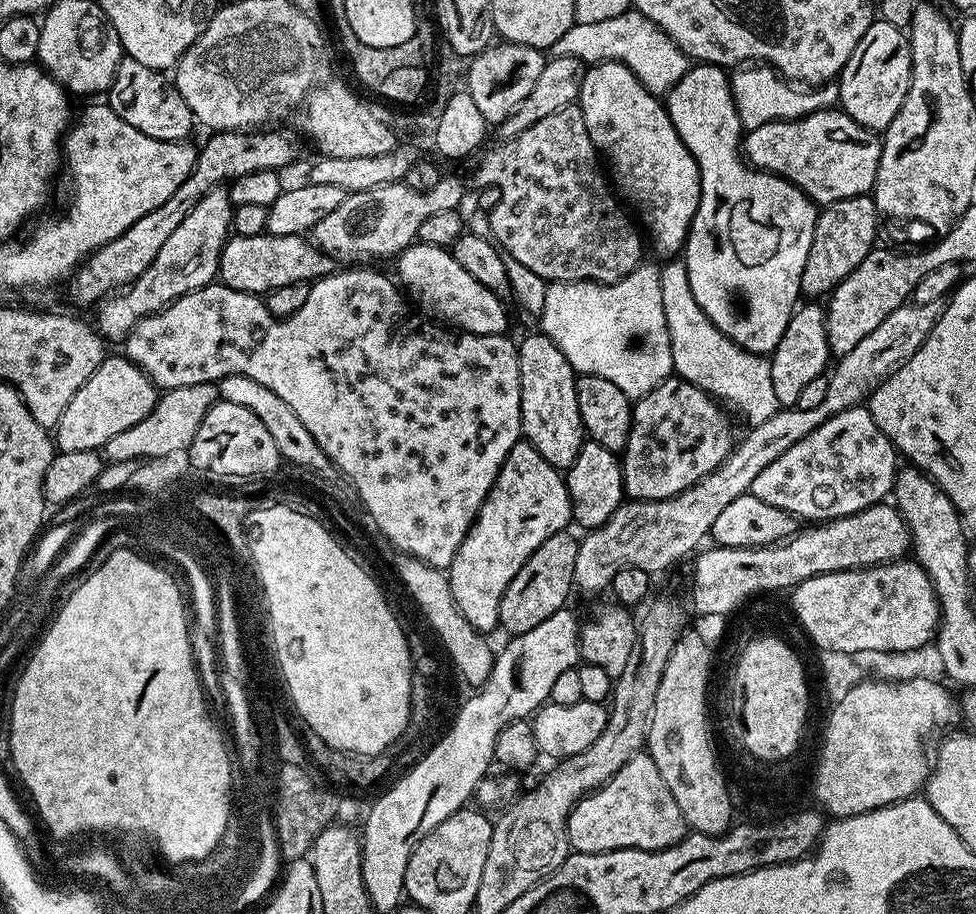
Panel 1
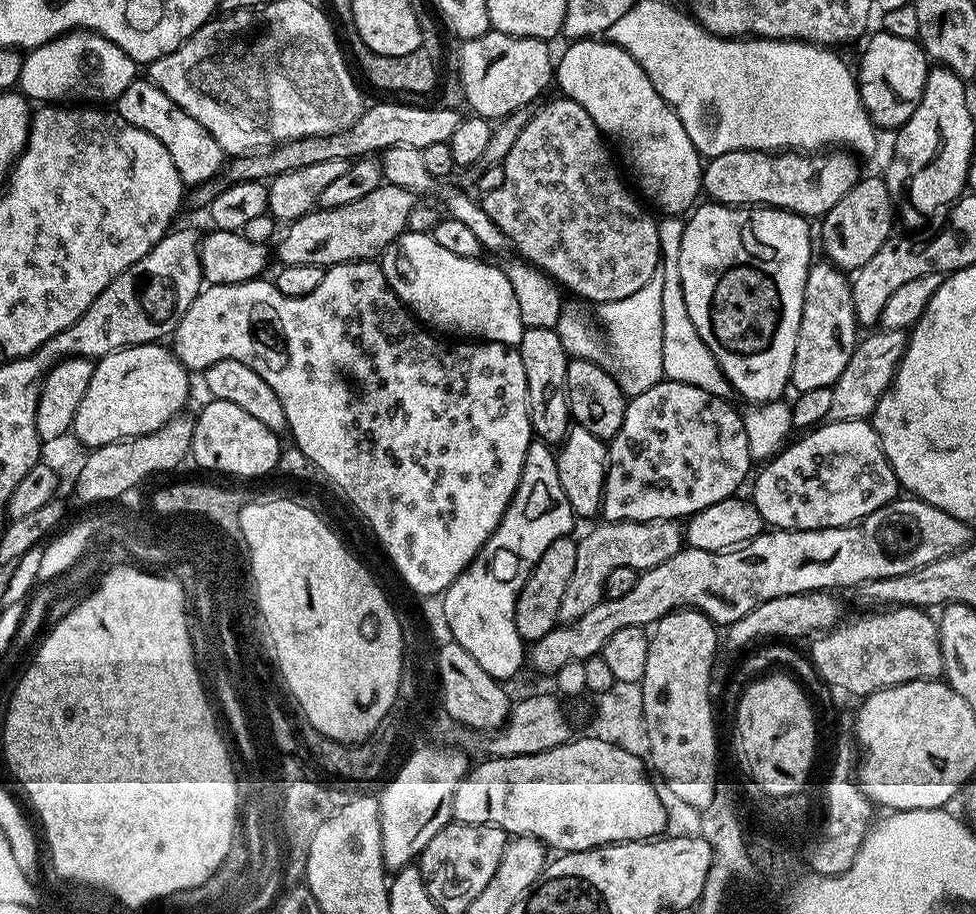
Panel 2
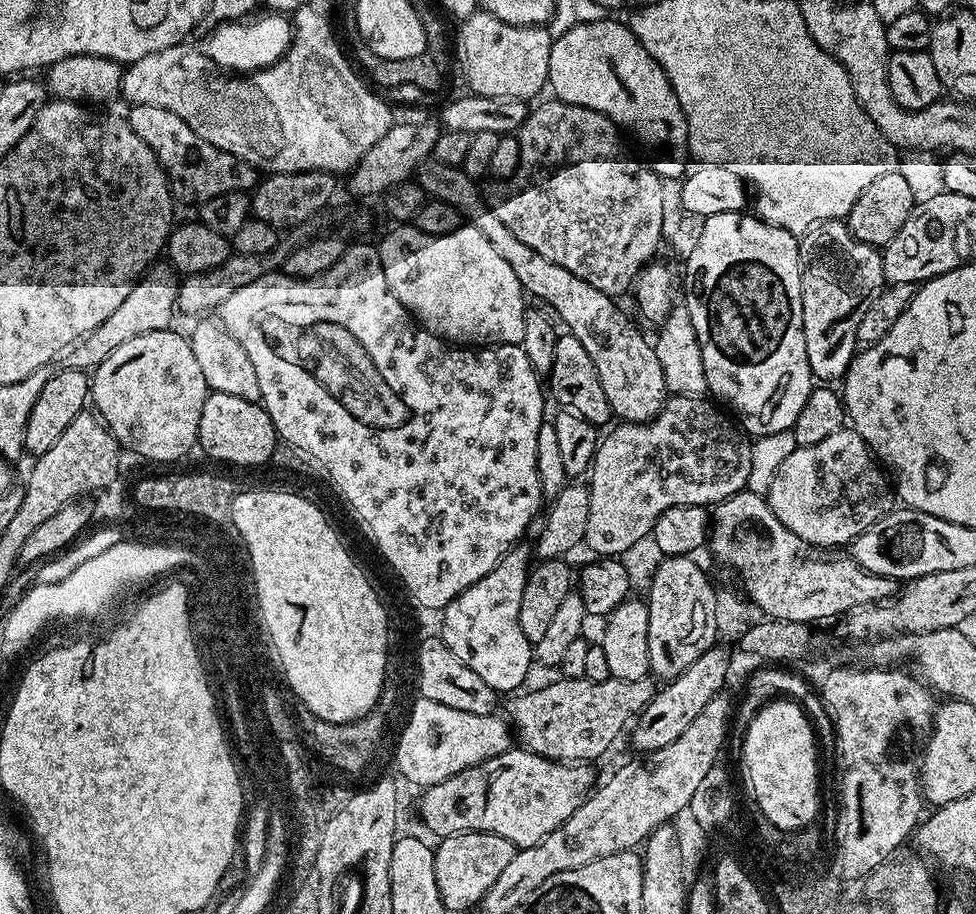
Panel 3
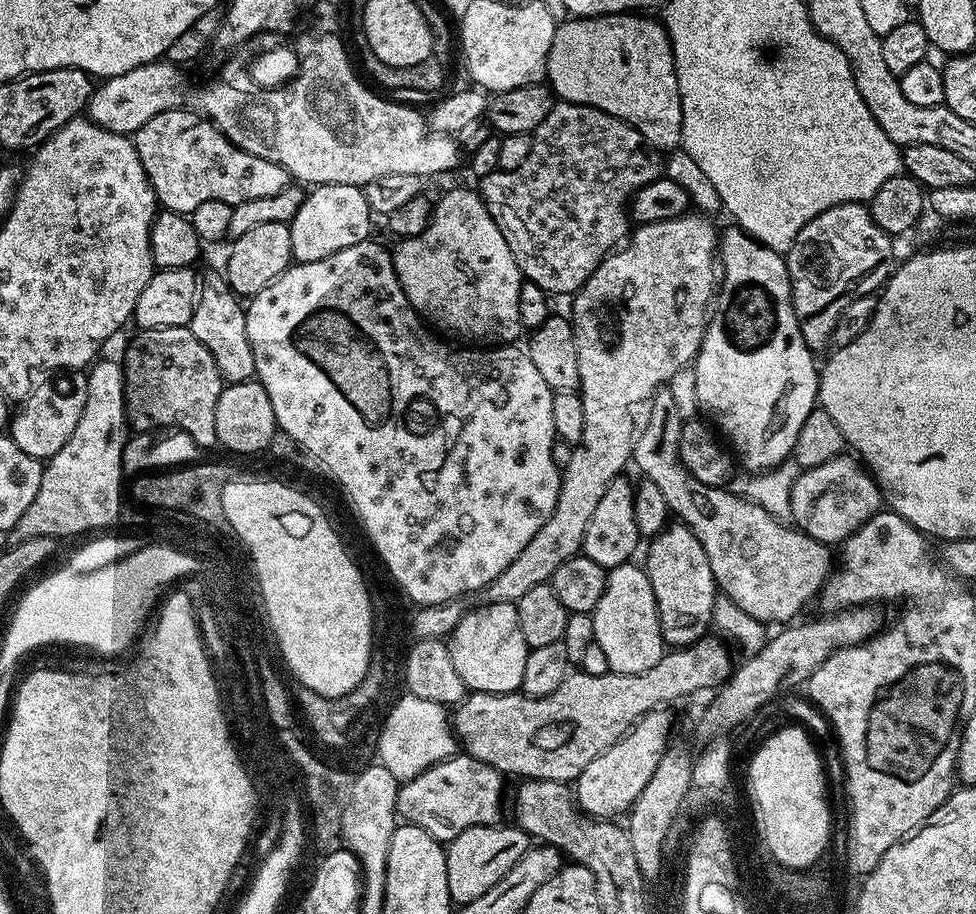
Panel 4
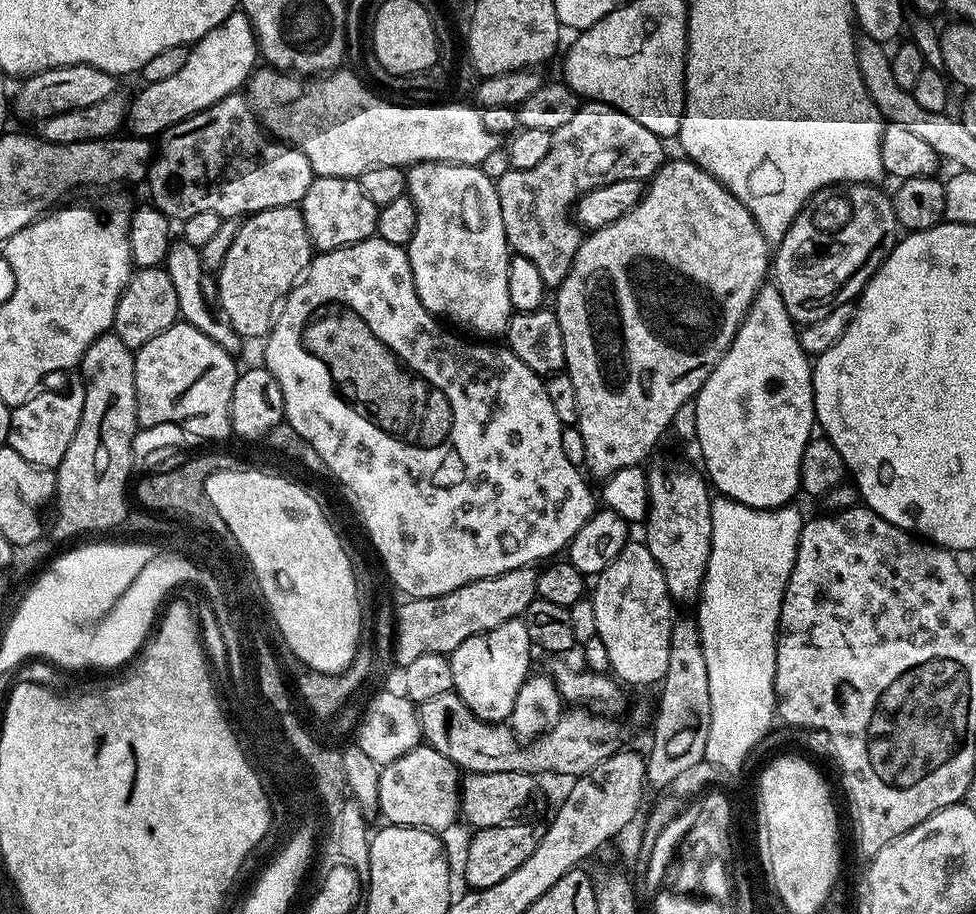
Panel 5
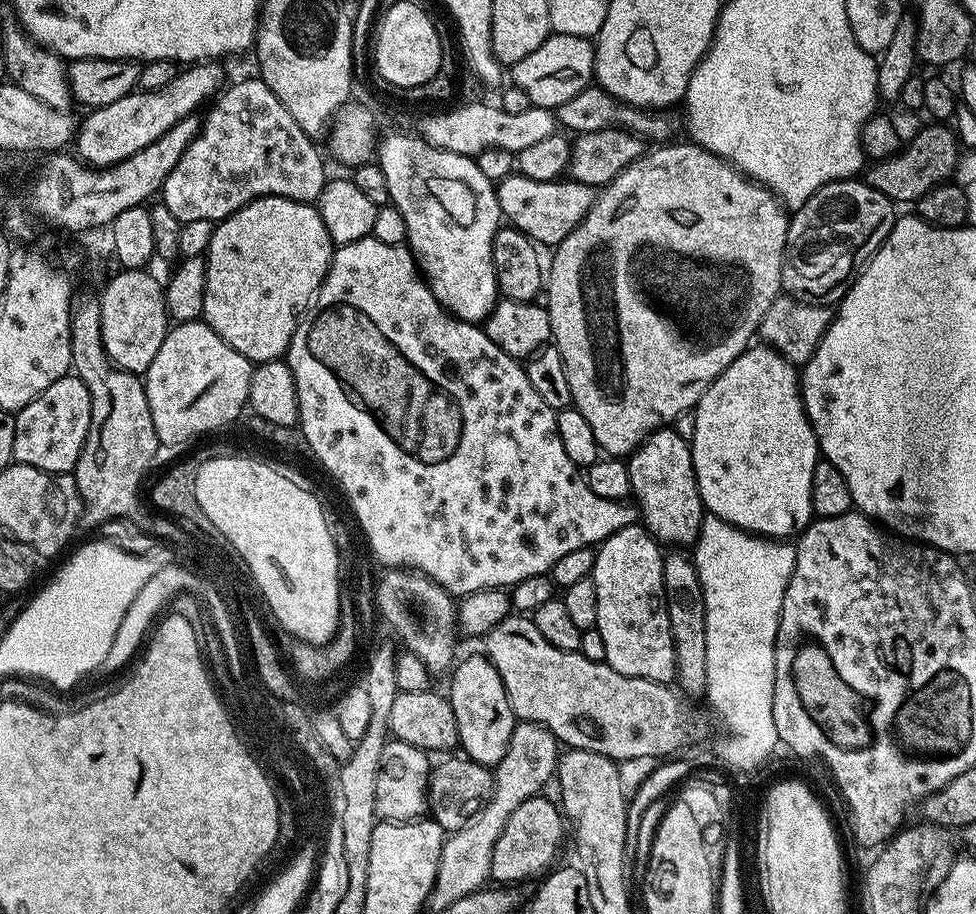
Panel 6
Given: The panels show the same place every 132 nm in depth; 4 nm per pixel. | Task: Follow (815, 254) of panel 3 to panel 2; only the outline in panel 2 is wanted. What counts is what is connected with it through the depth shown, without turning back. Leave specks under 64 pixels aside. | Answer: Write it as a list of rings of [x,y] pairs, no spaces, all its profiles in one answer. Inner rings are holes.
[[[813,263],[809,268],[804,287],[802,322],[798,330],[790,381],[791,387],[796,388],[797,393],[831,388],[842,374],[842,370],[846,370],[846,364],[850,362],[858,343],[858,325],[849,277],[835,264],[823,263]]]

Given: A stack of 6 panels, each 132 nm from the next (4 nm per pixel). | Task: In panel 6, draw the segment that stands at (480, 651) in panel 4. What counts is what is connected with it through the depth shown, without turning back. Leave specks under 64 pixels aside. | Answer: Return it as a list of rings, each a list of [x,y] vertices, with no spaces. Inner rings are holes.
[[[477,654],[462,660],[451,669],[452,689],[446,692],[458,722],[459,747],[464,748],[463,755],[467,759],[485,766],[495,766],[502,762],[506,746],[510,746],[510,734],[516,729],[518,721],[506,698],[502,678],[498,678],[498,670],[494,670],[488,657]]]

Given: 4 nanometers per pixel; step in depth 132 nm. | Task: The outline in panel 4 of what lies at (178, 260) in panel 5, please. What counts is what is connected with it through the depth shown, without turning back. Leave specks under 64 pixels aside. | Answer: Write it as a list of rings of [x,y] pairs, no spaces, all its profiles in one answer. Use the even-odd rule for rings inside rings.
[[[216,272],[203,273],[200,280],[200,298],[196,301],[196,309],[190,325],[194,338],[210,350],[210,358],[218,366],[220,375],[228,384],[237,384],[253,379],[256,374],[254,366],[254,350],[250,350],[250,338],[246,338],[245,305],[232,291],[227,279]]]

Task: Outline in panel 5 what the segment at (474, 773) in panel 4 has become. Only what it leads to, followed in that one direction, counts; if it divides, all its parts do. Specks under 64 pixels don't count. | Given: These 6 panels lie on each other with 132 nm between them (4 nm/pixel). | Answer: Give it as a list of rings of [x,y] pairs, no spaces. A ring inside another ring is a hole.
[[[421,746],[402,754],[402,758],[394,758],[394,762],[383,765],[378,780],[378,812],[389,824],[401,824],[407,828],[425,828],[428,832],[444,834],[460,816],[460,782],[461,769],[456,767],[446,754],[438,754],[438,750]]]

